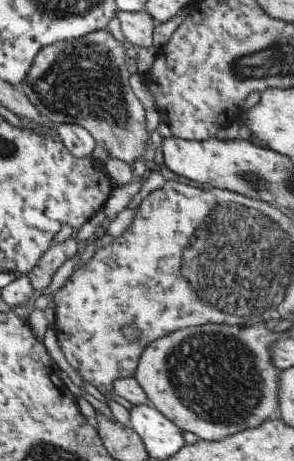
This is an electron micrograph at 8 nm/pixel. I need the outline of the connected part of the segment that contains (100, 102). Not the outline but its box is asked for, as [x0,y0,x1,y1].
[18,28,150,167]

